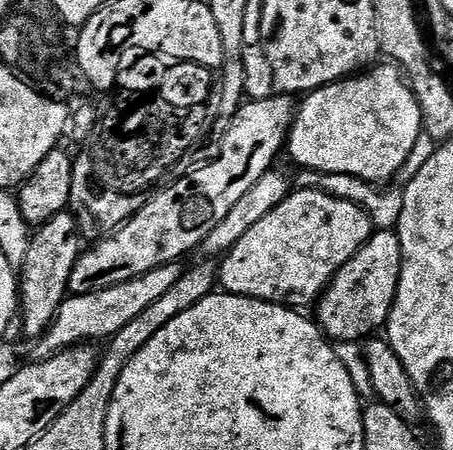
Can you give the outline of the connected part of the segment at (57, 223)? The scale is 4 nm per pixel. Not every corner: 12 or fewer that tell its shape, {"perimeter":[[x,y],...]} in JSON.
{"perimeter":[[64,213],[32,234],[21,269],[24,336],[38,341],[69,294],[81,228]]}

